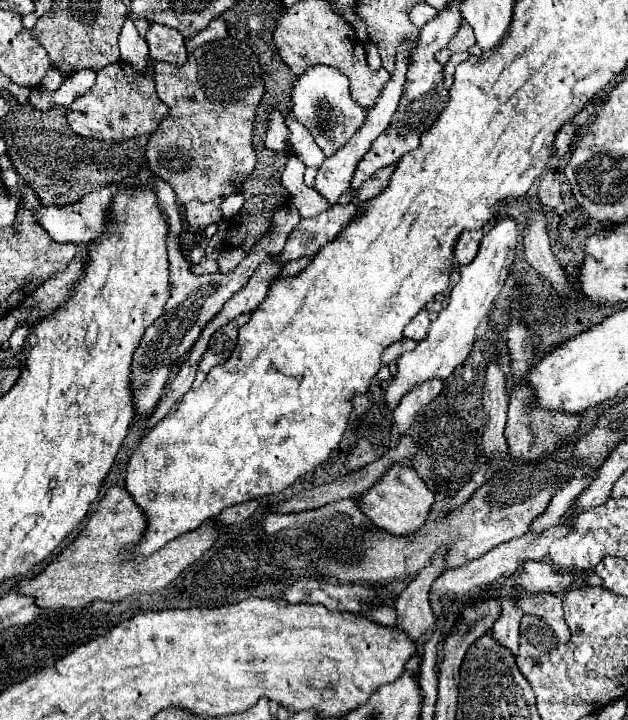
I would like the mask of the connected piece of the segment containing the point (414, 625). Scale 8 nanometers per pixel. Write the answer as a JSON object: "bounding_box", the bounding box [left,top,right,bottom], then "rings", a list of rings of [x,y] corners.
{"bounding_box":[396,546,446,638],"rings":[[[446,546],[438,548],[438,552],[432,556],[432,564],[426,564],[420,574],[402,590],[396,602],[398,612],[398,628],[404,630],[410,638],[424,636],[436,622],[432,608],[430,608],[430,586],[432,582],[446,570]]]}

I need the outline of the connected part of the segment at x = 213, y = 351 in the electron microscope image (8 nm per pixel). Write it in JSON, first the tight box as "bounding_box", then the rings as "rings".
{"bounding_box":[192,314,250,388],"rings":[[[250,314],[238,316],[238,318],[230,320],[230,324],[222,326],[220,330],[214,332],[214,336],[210,338],[210,344],[208,344],[206,354],[202,356],[202,360],[200,360],[200,364],[198,364],[196,380],[194,380],[194,386],[192,386],[192,388],[200,388],[200,384],[202,384],[204,378],[206,378],[206,374],[210,372],[210,368],[214,368],[216,364],[222,364],[222,362],[232,354],[232,350],[236,348],[238,328],[244,326],[248,320],[250,320]]]}

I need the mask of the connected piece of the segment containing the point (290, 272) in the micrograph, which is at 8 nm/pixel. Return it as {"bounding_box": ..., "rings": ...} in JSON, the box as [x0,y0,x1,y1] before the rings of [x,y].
{"bounding_box":[282,258,310,278],"rings":[[[298,258],[298,260],[294,260],[294,262],[286,262],[284,264],[284,268],[282,268],[282,276],[284,278],[288,278],[288,276],[298,276],[306,266],[310,264],[310,258]]]}

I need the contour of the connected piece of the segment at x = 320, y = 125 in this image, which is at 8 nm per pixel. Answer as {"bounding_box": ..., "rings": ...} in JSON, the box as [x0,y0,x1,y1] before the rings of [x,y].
{"bounding_box":[292,68,368,156],"rings":[[[308,68],[302,76],[296,78],[292,86],[292,114],[300,124],[310,130],[314,142],[326,152],[326,156],[332,156],[358,132],[358,128],[366,122],[366,112],[368,108],[362,108],[352,100],[350,82],[336,68]]]}

